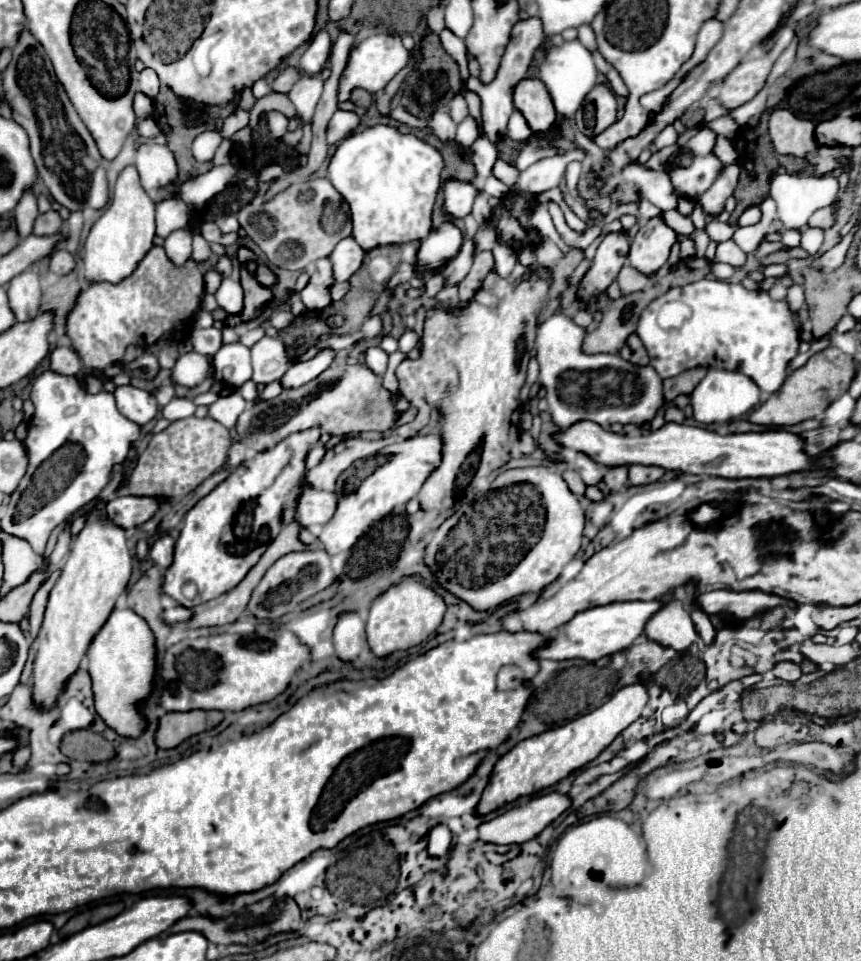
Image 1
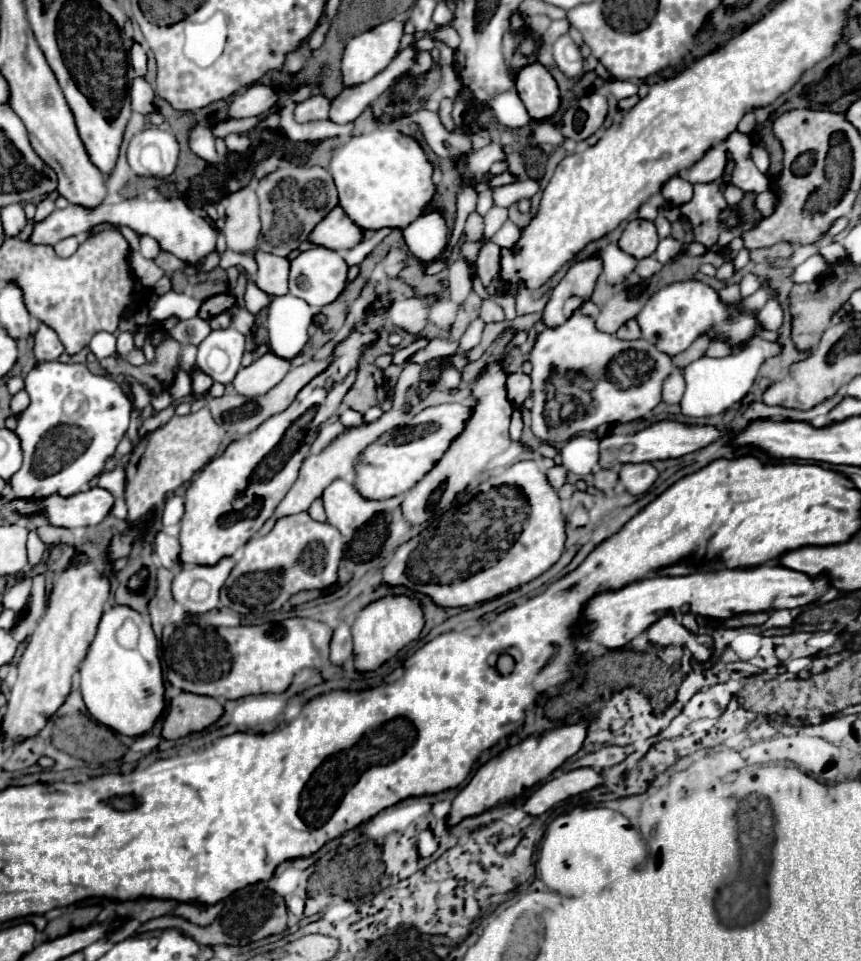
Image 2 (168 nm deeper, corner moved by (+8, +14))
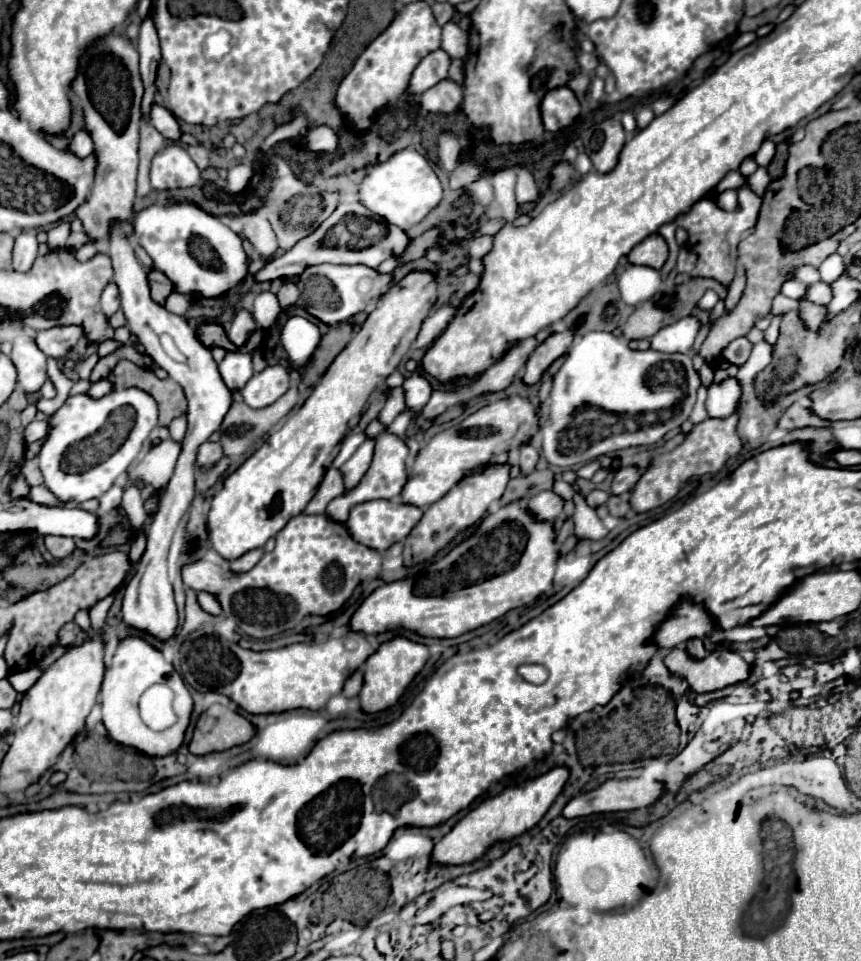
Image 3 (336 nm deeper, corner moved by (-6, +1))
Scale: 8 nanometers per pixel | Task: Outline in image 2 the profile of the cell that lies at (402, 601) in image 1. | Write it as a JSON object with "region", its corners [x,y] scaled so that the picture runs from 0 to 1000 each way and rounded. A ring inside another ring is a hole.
{"region":[[[451,619],[427,627],[413,642],[409,652],[411,688],[416,698],[434,698],[446,688],[458,684],[469,671],[481,667],[492,652],[490,627],[474,619]]]}

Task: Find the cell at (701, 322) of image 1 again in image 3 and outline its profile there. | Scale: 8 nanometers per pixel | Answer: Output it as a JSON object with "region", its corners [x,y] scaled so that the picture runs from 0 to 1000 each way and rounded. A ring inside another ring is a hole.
{"region":[[[804,329],[792,331],[790,335],[774,339],[771,343],[767,343],[764,348],[760,348],[755,352],[757,364],[799,368],[804,364],[804,358],[806,358],[806,352],[811,348],[811,341],[813,341],[813,335],[808,331],[804,331]]]}

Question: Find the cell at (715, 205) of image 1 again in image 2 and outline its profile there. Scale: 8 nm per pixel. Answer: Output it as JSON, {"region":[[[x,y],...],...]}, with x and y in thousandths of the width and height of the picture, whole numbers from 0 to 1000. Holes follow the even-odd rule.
{"region":[[[825,188],[825,190],[808,190],[804,209],[790,215],[792,224],[799,226],[806,234],[808,251],[820,255],[820,259],[827,259],[834,251],[834,242],[836,242],[834,224],[843,213],[846,211],[841,209],[836,190]]]}

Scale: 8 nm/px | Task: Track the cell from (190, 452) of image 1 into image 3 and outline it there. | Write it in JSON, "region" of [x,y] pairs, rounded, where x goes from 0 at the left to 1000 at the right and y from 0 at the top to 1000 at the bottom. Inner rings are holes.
{"region":[[[237,460],[237,462],[232,464],[232,468],[230,468],[230,479],[228,479],[230,491],[235,491],[239,485],[246,485],[246,483],[253,481],[258,475],[260,475],[260,472],[258,472],[258,466],[256,466],[253,460]]]}

